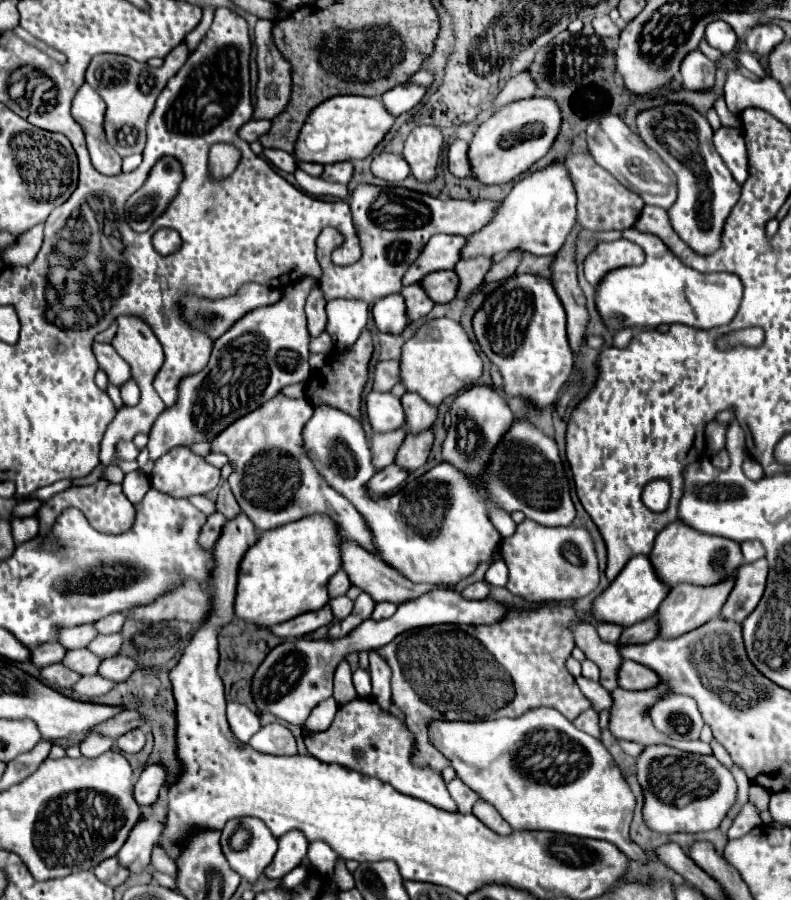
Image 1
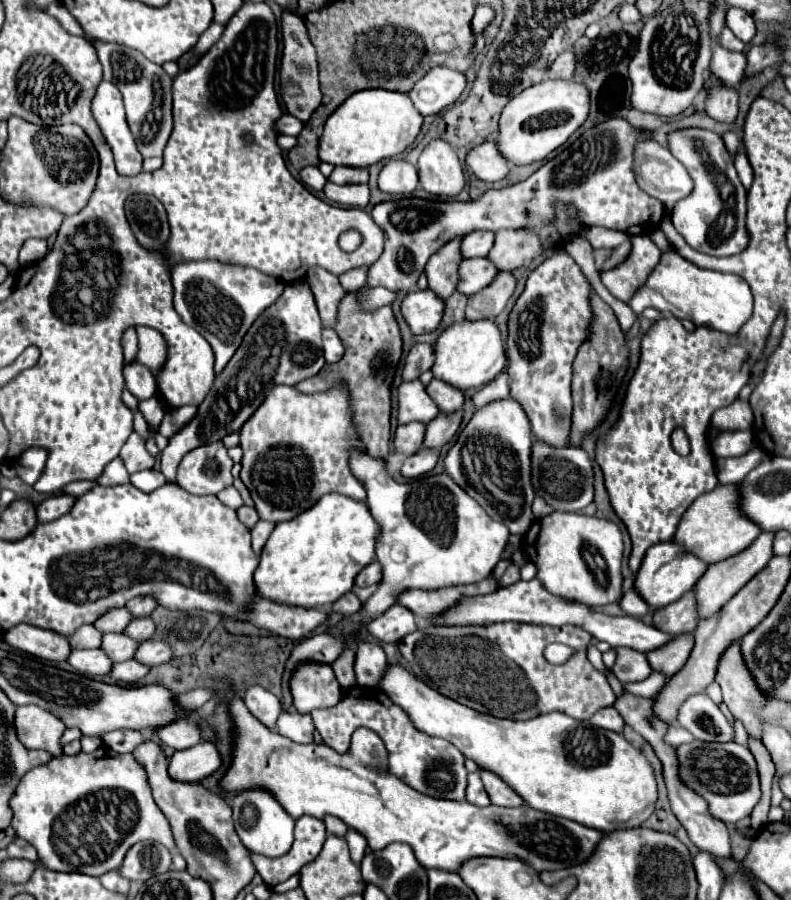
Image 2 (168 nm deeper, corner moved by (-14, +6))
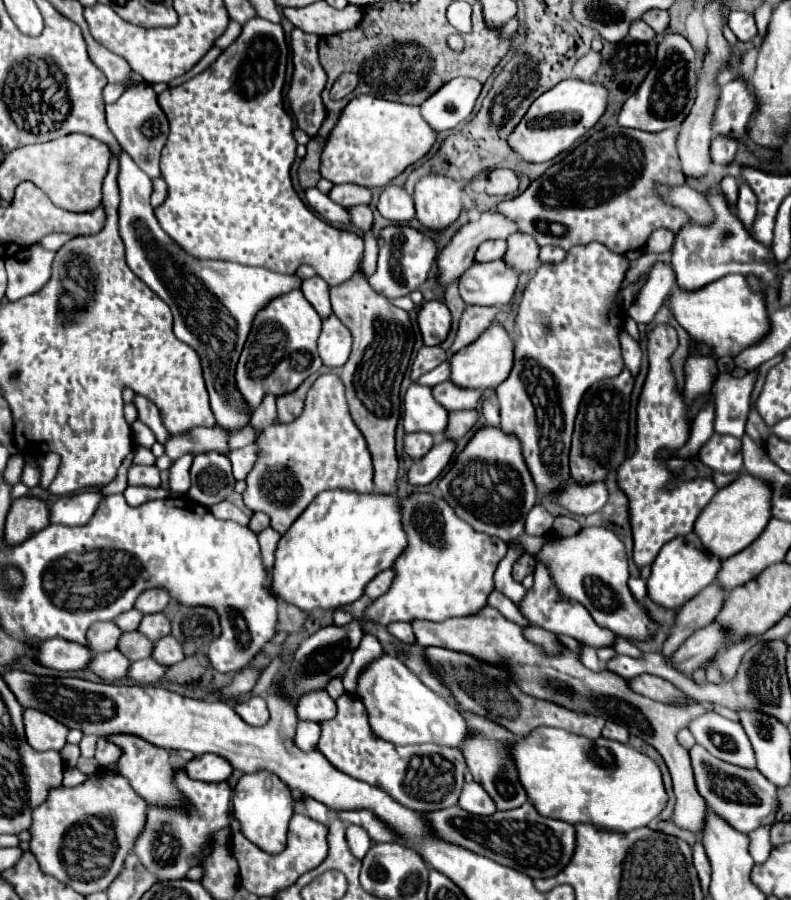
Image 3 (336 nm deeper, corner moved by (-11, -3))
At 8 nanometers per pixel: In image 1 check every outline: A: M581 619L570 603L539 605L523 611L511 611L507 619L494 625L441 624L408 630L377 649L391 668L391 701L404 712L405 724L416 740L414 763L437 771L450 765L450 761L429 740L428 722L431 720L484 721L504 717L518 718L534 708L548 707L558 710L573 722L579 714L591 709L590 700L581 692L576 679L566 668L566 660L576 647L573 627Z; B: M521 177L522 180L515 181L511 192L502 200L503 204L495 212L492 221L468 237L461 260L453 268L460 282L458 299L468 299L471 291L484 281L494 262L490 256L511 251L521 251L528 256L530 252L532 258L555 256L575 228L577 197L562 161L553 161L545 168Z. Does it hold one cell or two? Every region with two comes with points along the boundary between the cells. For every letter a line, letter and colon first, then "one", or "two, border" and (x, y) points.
A: one
B: two, border (489, 256), (478, 254), (461, 258)

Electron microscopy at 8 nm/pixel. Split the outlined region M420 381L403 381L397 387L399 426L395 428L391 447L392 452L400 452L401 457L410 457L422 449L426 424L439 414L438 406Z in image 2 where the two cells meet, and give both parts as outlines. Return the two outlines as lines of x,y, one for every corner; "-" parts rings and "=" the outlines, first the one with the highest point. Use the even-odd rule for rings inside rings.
415,379
403,381
397,387
398,393
398,424
408,424
409,422
422,422
428,424
433,418
438,416
438,406
431,400
426,392
425,385
=
409,422
395,428
391,441
392,452
400,452
401,457
410,457
423,447
426,425
422,422

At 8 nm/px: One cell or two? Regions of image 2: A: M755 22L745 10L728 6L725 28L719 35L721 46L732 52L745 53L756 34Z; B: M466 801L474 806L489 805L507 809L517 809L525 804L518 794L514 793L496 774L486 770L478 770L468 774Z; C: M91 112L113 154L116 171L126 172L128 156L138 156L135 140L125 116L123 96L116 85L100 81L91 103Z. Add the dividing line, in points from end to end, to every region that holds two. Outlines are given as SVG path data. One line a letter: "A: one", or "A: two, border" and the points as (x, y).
A: two, border (725, 26), (736, 36), (747, 46)
B: two, border (478, 770), (483, 787), (491, 804)
C: one

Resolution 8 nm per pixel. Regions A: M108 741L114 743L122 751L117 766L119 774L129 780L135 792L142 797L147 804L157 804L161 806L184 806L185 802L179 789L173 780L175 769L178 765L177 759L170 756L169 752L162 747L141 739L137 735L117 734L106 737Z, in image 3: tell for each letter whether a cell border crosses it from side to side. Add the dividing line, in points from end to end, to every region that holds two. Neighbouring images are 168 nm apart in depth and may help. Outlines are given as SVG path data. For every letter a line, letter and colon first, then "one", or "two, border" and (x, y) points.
A: one

